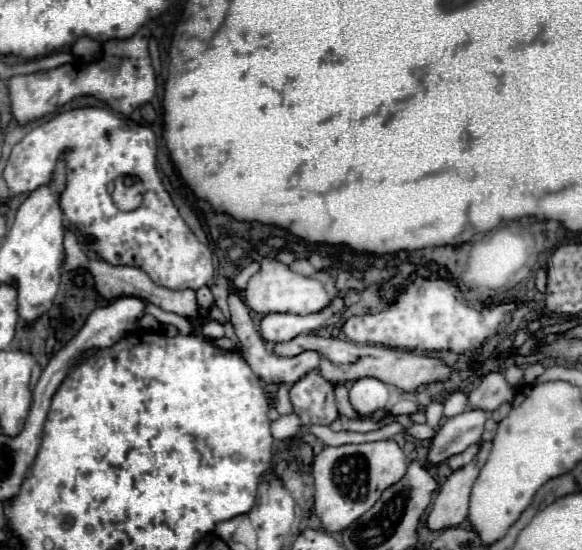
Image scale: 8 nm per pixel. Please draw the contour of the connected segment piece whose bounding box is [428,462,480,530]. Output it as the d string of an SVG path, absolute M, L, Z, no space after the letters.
M470 462L448 476L448 480L442 484L432 504L432 510L428 516L430 530L458 526L468 518L470 490L472 490L474 480L478 478L478 472L480 472L478 464Z

